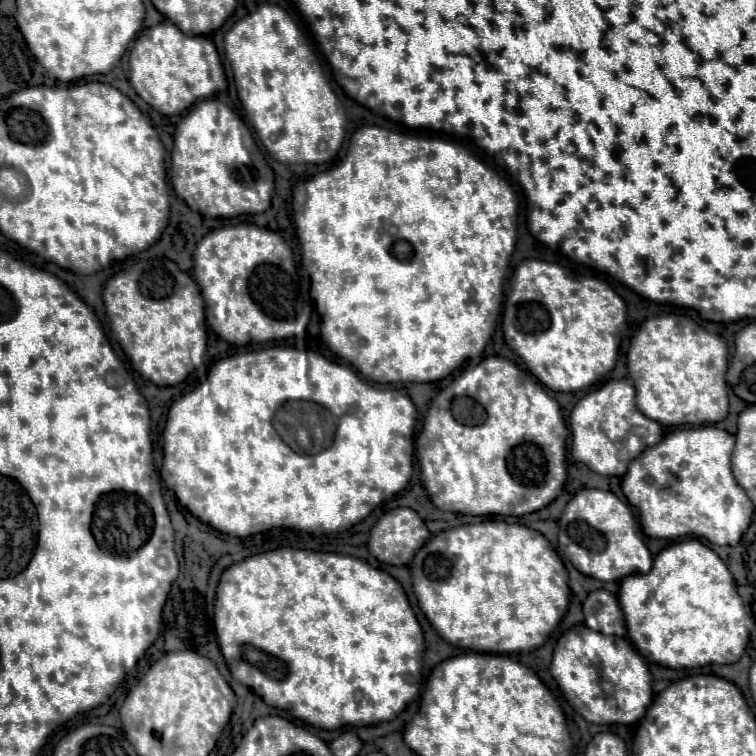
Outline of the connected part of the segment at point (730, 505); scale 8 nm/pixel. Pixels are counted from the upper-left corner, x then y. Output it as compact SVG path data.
M715 425L689 426L671 431L663 441L647 447L629 463L621 489L629 505L639 511L645 535L679 539L685 535L707 539L713 545L735 547L755 513L753 503L731 473L735 437Z

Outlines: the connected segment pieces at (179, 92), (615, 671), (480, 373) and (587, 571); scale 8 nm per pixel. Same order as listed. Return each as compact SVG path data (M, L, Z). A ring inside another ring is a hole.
M163 21L145 29L129 53L131 85L137 95L163 115L177 115L195 101L225 91L228 83L219 55L210 37L188 36L171 23Z
M575 625L555 645L551 675L569 705L591 723L637 723L653 701L651 673L635 647L619 637L607 637L587 625ZM603 669L611 669L611 683L605 683Z
M487 357L478 365L464 369L449 387L439 393L431 401L423 421L423 431L417 437L417 459L421 465L423 485L435 507L463 515L521 517L543 509L562 493L567 479L569 431L559 403L547 395L535 377L521 371L509 359Z
M581 489L565 507L559 519L559 553L565 555L583 575L599 581L619 581L625 575L649 573L653 557L639 537L637 519L631 507L611 491Z

